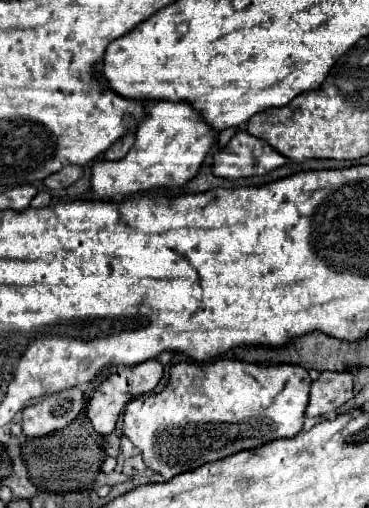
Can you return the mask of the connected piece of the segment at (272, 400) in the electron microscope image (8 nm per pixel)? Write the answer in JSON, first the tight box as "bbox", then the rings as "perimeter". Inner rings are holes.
{"bbox":[124,358,310,480],"perimeter":[[[222,358],[208,364],[180,362],[170,368],[170,382],[160,394],[142,394],[126,406],[124,436],[142,452],[150,470],[170,480],[236,452],[296,436],[304,426],[310,384],[302,366],[256,366]]]}

